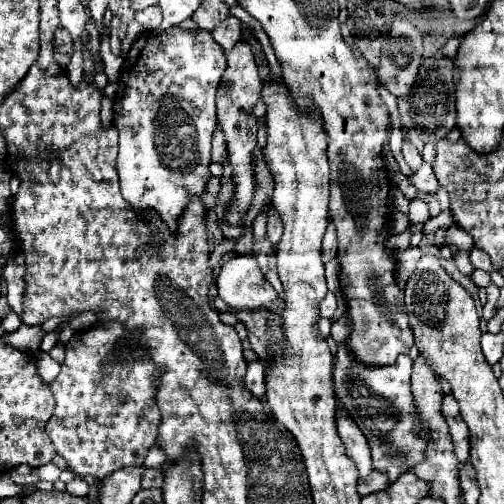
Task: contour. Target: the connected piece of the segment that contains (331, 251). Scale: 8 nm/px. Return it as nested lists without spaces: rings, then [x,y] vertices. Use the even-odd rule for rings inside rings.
[[[329,220],[322,243],[322,259],[324,259],[324,263],[336,259],[336,251],[338,251],[336,227],[334,223]]]

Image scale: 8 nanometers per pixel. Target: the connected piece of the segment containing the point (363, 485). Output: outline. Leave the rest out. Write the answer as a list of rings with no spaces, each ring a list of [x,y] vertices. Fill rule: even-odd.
[[[373,470],[373,472],[358,483],[358,494],[363,496],[383,491],[388,487],[388,477],[385,473]]]

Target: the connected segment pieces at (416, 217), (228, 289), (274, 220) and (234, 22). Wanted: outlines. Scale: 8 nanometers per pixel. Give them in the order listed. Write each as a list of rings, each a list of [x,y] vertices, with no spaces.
[[[412,199],[410,201],[410,213],[408,213],[408,217],[410,217],[412,223],[428,223],[432,219],[428,203],[424,203],[420,199]]]
[[[238,255],[230,263],[224,263],[216,287],[218,297],[236,311],[264,309],[280,299],[252,255]]]
[[[270,207],[268,209],[268,239],[272,245],[278,245],[282,237],[282,221],[278,219],[278,213]]]
[[[228,15],[228,19],[224,19],[214,31],[212,31],[214,41],[224,49],[224,53],[228,53],[240,39],[242,39],[242,21]]]

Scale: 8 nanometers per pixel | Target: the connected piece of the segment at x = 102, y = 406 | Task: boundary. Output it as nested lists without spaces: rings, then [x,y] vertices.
[[[120,323],[106,327],[92,325],[80,333],[74,333],[66,345],[66,359],[60,375],[52,381],[52,393],[56,407],[46,423],[46,433],[56,449],[78,475],[92,475],[102,479],[122,467],[142,467],[146,453],[156,443],[160,411],[154,401],[156,369],[148,363],[138,363],[132,369],[120,365],[106,367],[106,375],[100,369],[104,357],[112,355],[112,349],[120,341],[130,341],[132,335],[124,335]]]

